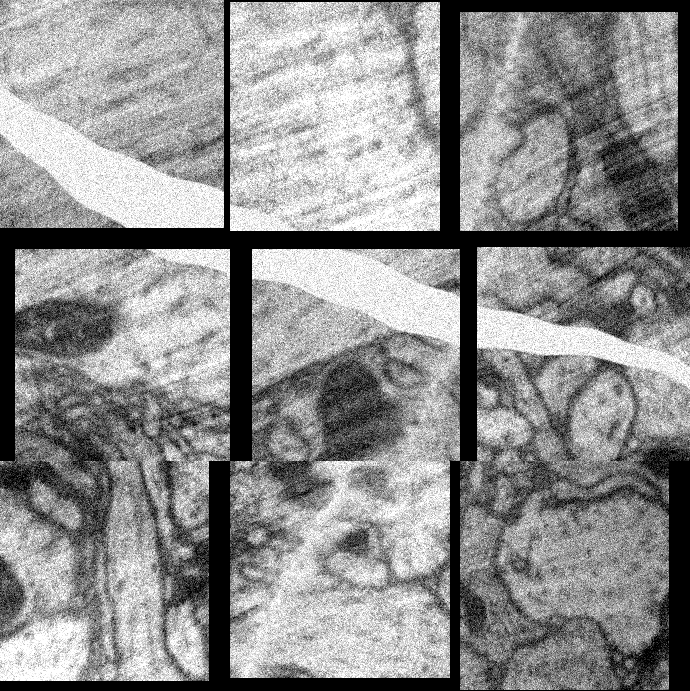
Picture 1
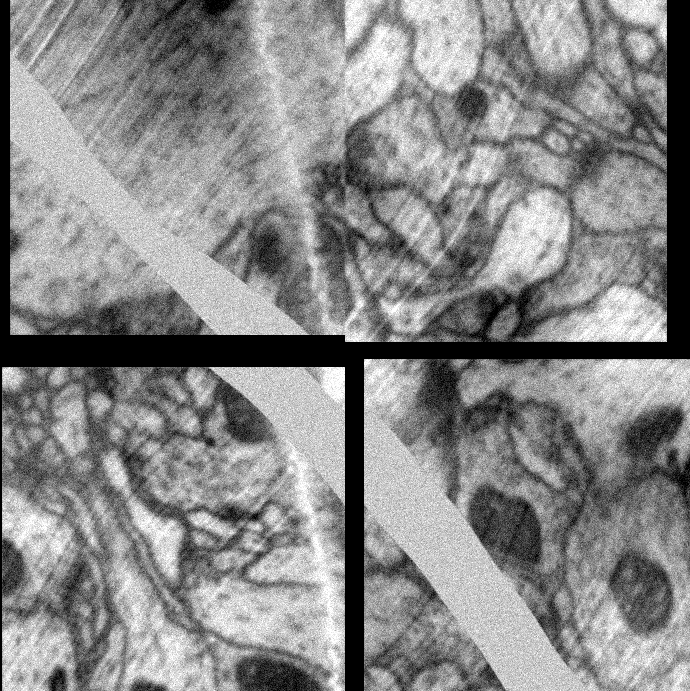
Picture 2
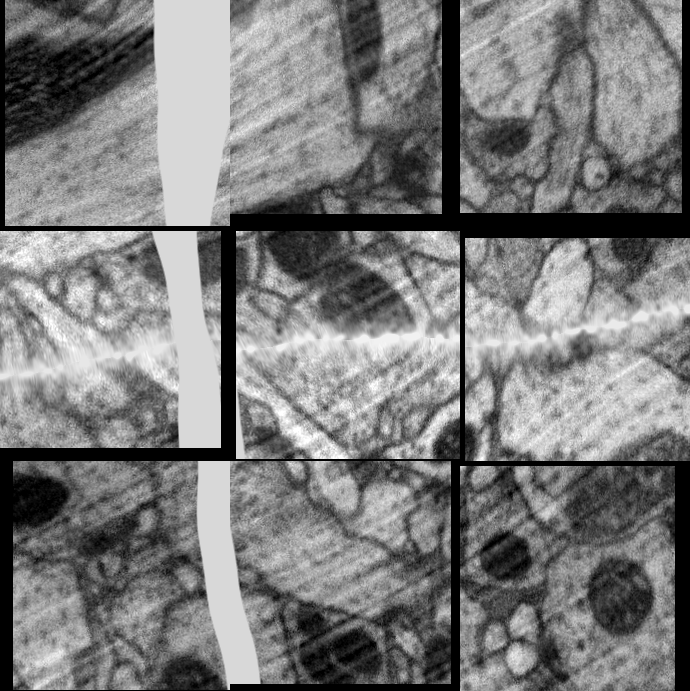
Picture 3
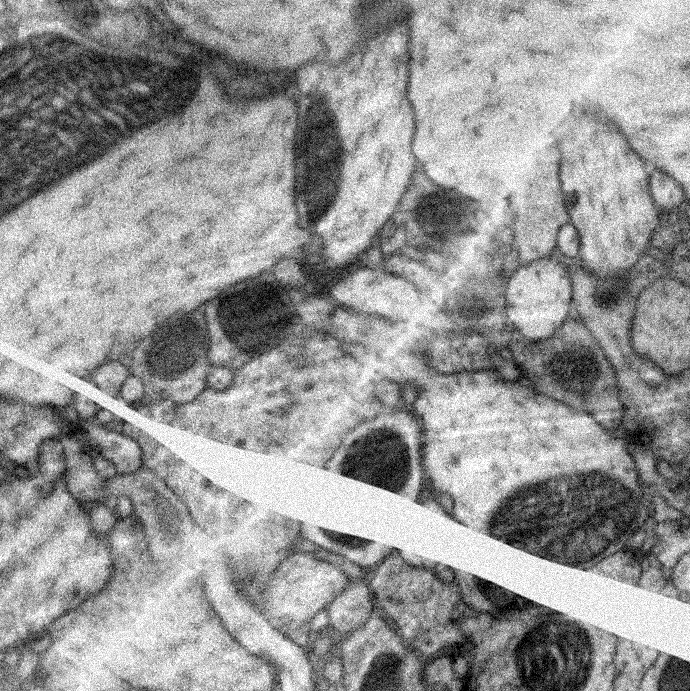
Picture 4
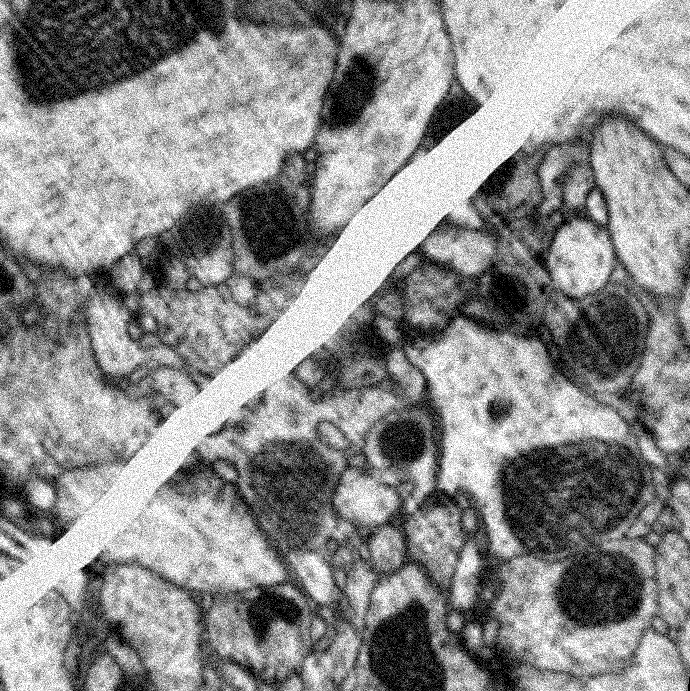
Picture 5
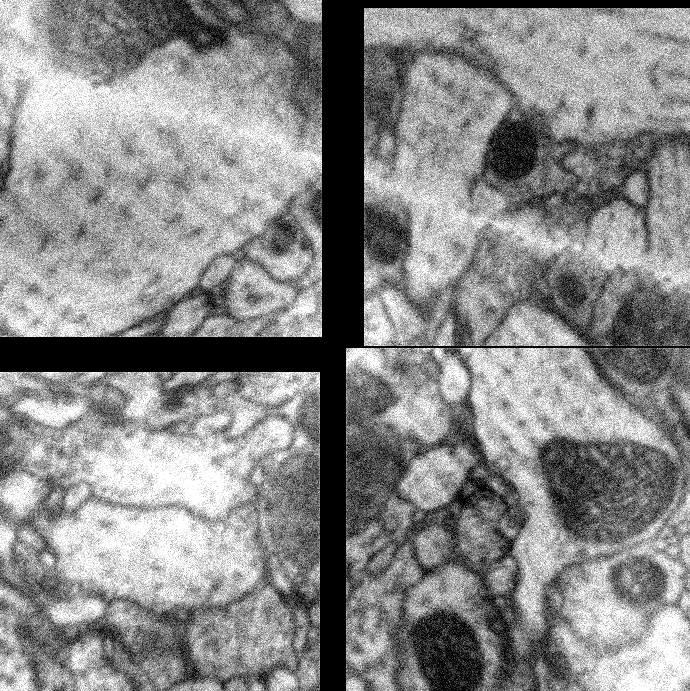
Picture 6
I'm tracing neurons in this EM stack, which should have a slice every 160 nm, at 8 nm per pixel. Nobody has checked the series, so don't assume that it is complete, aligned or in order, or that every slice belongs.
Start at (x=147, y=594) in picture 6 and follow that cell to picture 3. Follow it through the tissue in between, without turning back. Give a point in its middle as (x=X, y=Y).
(x=304, y=554)

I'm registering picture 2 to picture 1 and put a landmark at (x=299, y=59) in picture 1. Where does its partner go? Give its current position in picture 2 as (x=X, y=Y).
(x=215, y=3)

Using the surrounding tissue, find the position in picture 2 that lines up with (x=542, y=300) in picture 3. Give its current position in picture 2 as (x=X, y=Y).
(x=515, y=251)

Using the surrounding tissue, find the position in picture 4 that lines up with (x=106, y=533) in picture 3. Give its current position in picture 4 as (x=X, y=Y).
(x=31, y=626)

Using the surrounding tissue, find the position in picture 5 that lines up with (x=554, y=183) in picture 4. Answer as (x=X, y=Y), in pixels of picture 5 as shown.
(x=577, y=150)

